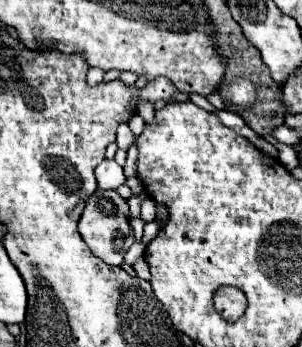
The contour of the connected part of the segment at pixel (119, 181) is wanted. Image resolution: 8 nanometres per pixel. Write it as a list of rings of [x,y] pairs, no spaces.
[[[104,158],[98,166],[96,166],[96,180],[98,180],[98,188],[100,190],[116,190],[118,186],[122,186],[126,182],[122,166],[116,164],[116,160],[108,160]]]

